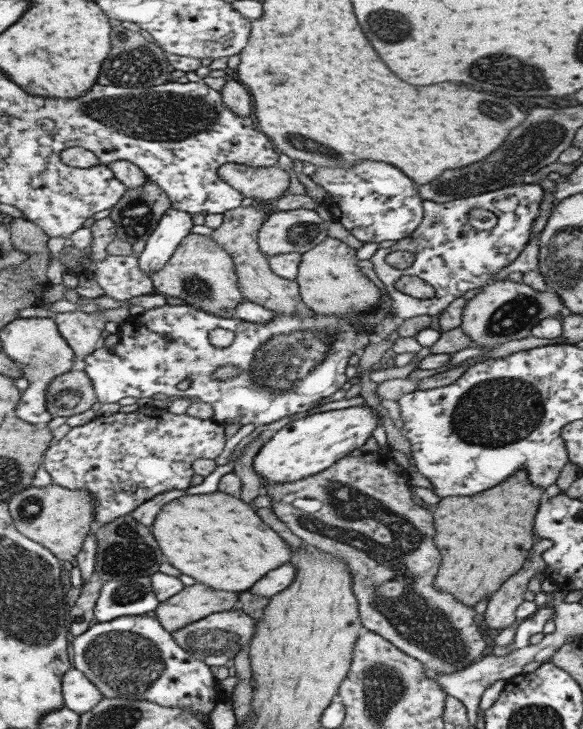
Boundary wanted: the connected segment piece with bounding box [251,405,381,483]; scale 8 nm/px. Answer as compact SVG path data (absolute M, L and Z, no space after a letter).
M367 405L315 412L293 419L269 436L253 457L252 468L263 483L293 482L318 474L354 448L365 444L377 424L381 424L379 412Z

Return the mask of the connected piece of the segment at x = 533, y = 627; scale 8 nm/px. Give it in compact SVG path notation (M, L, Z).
M553 608L537 609L532 616L522 620L522 622L517 625L513 642L509 644L507 648L503 646L490 645L487 653L491 656L505 656L505 654L509 654L512 651L530 646L530 644L527 643L528 639L534 634L541 633L544 628L545 621L553 618L555 618Z

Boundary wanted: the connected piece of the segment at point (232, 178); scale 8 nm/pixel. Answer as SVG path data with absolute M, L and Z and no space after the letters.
M226 163L217 170L219 177L241 196L263 204L272 198L286 194L289 179L286 171L274 165L265 168Z

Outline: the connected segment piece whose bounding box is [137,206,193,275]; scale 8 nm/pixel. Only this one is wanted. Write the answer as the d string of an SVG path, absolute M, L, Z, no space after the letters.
M171 206L165 210L156 228L146 238L144 248L137 258L137 265L145 275L161 269L181 239L190 234L193 227L191 218L191 213Z

